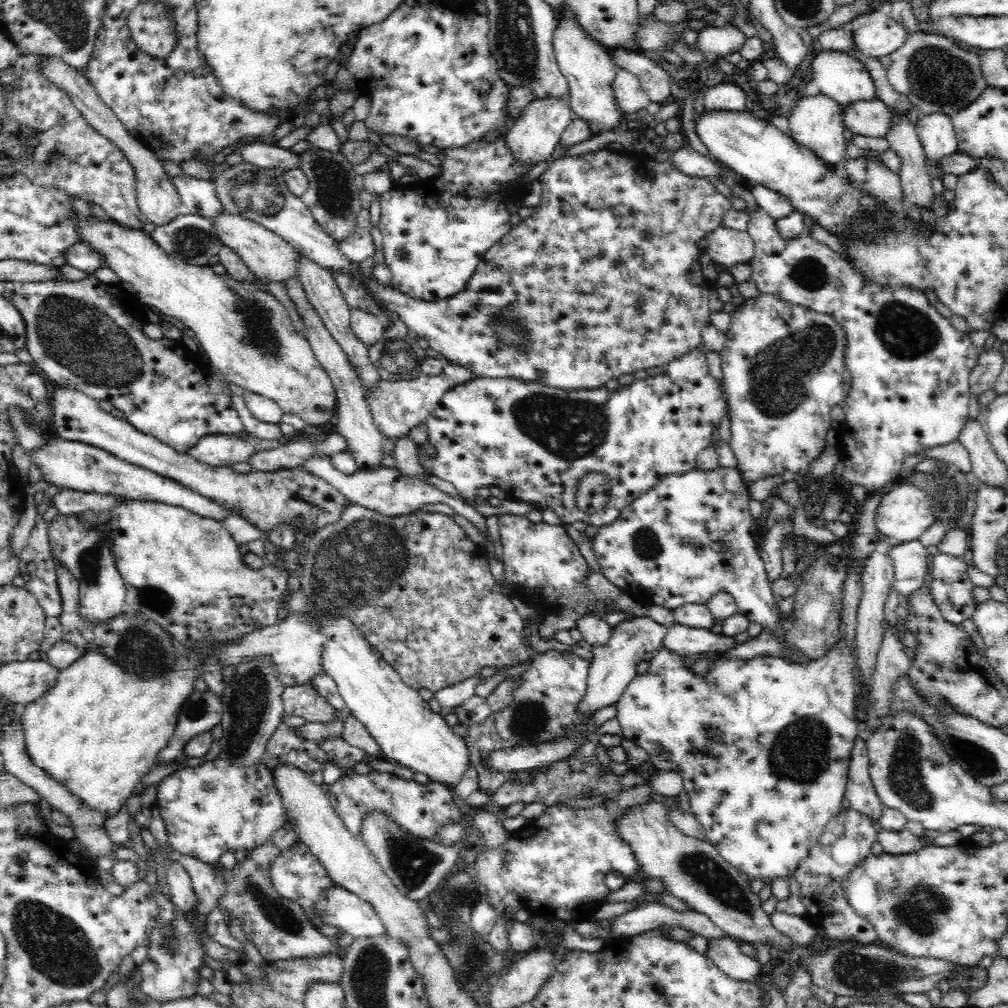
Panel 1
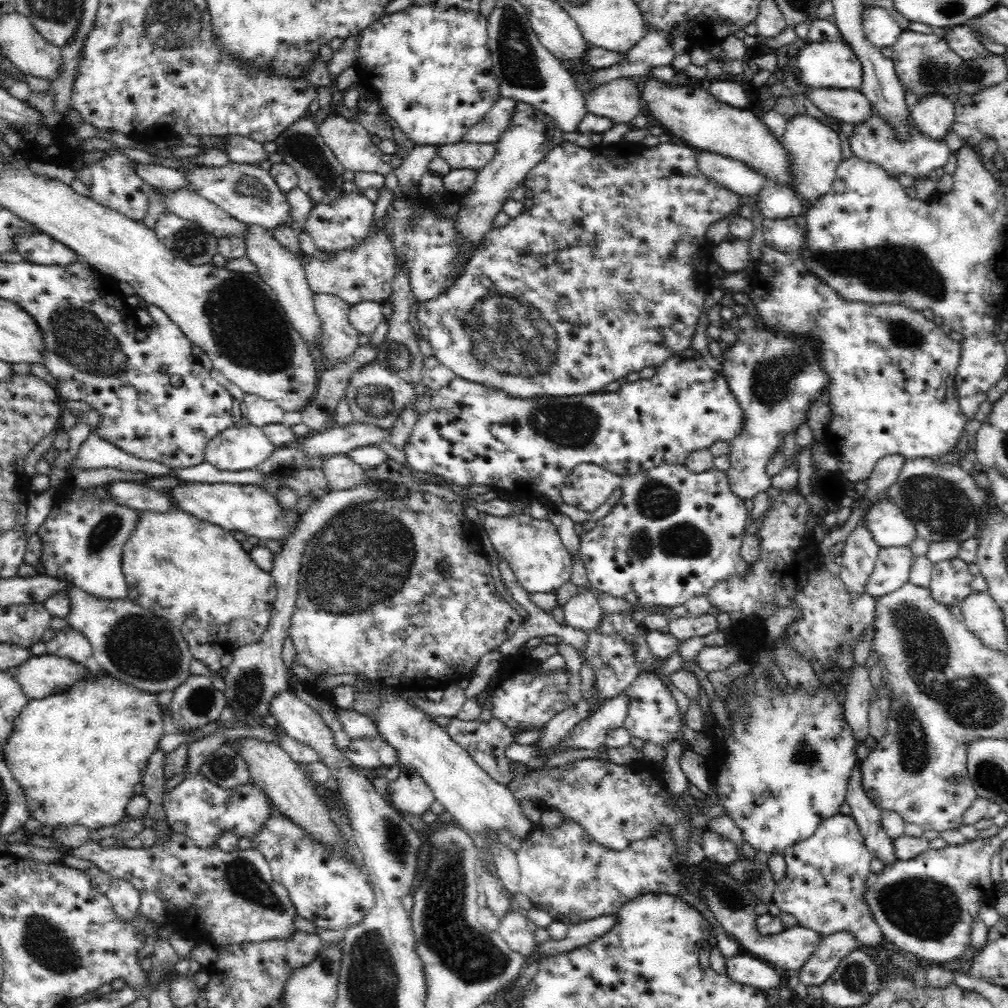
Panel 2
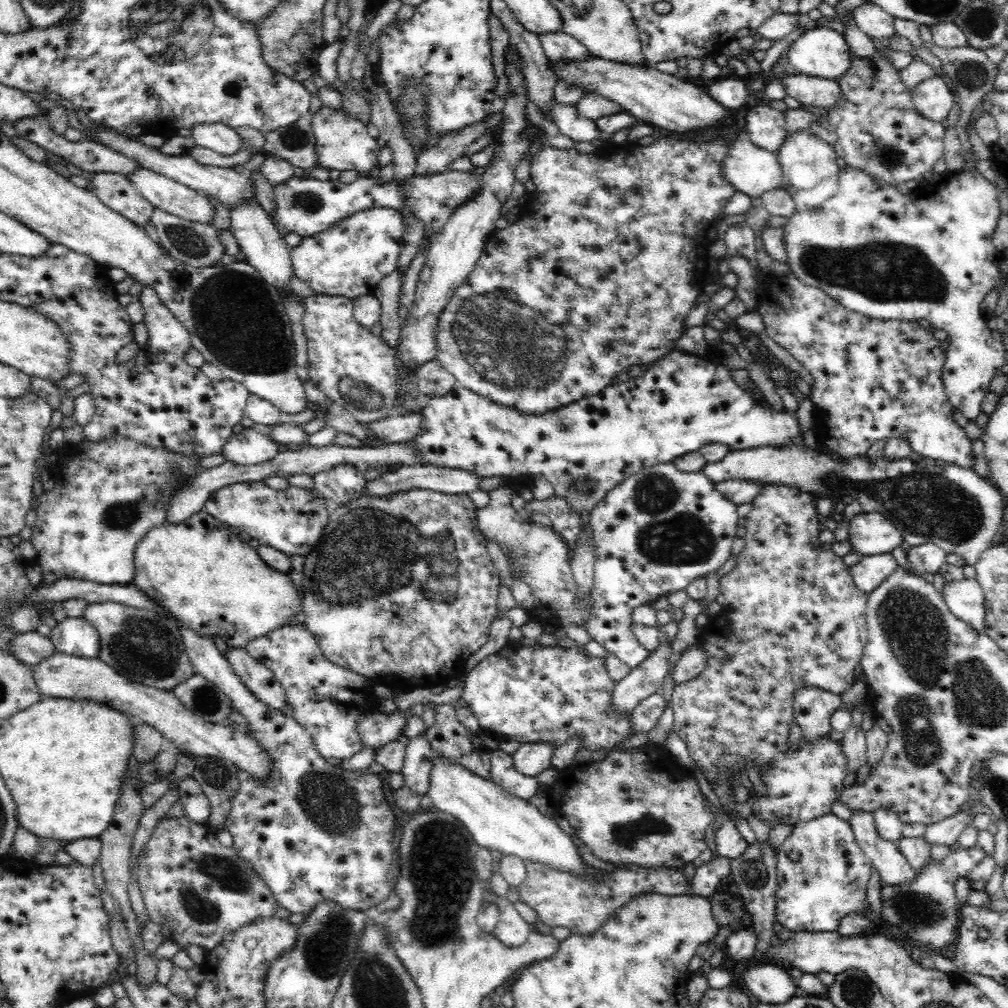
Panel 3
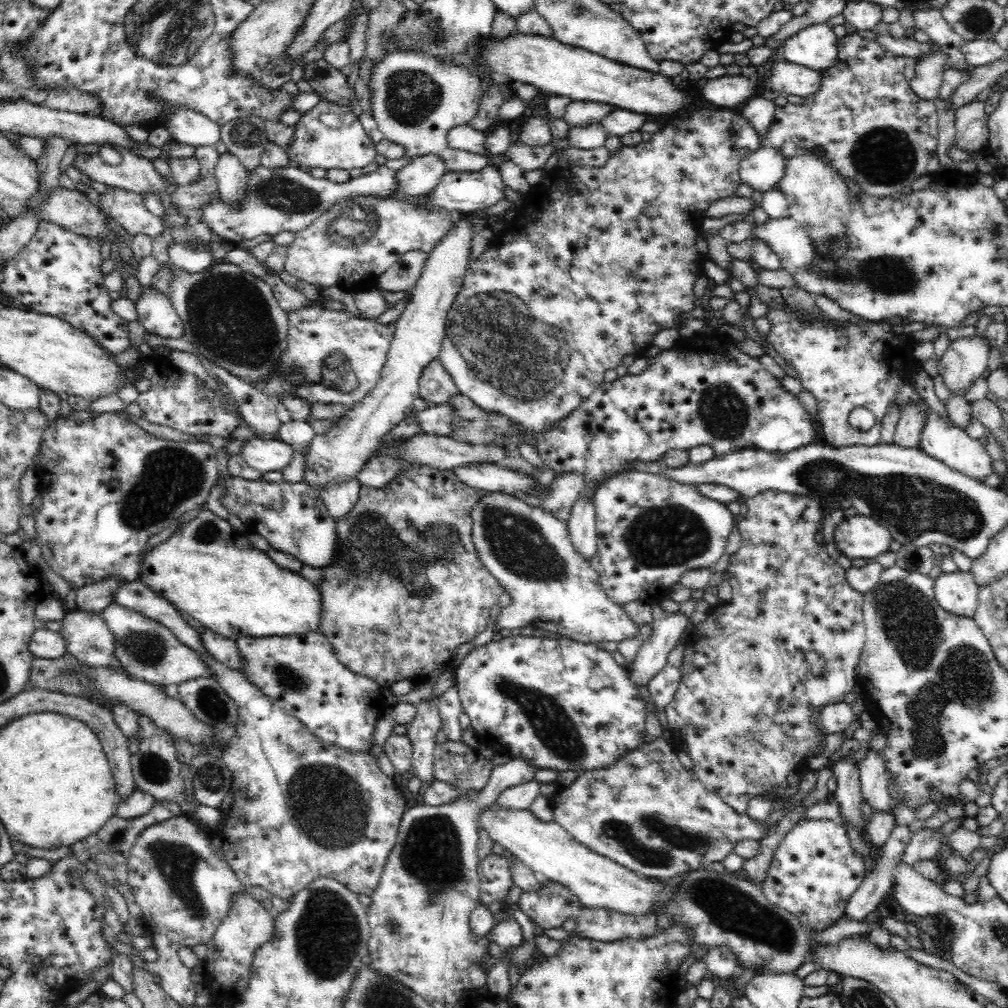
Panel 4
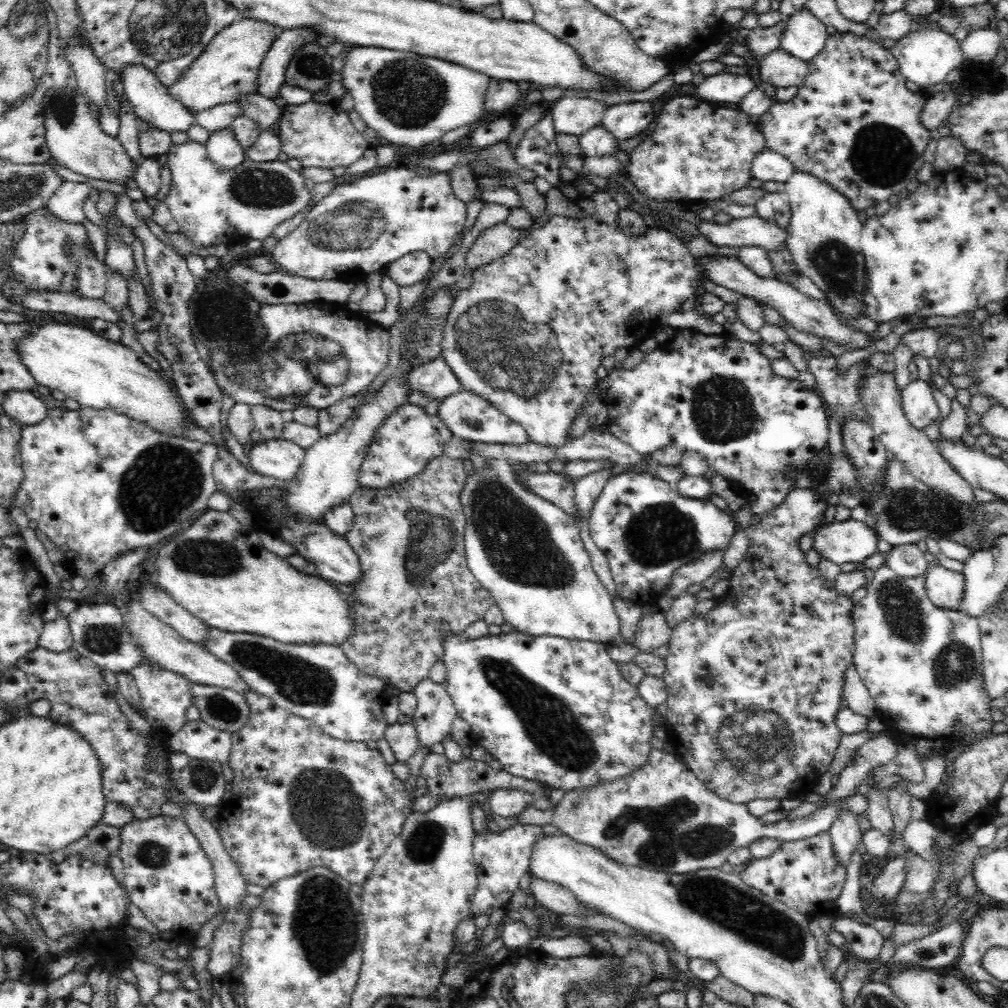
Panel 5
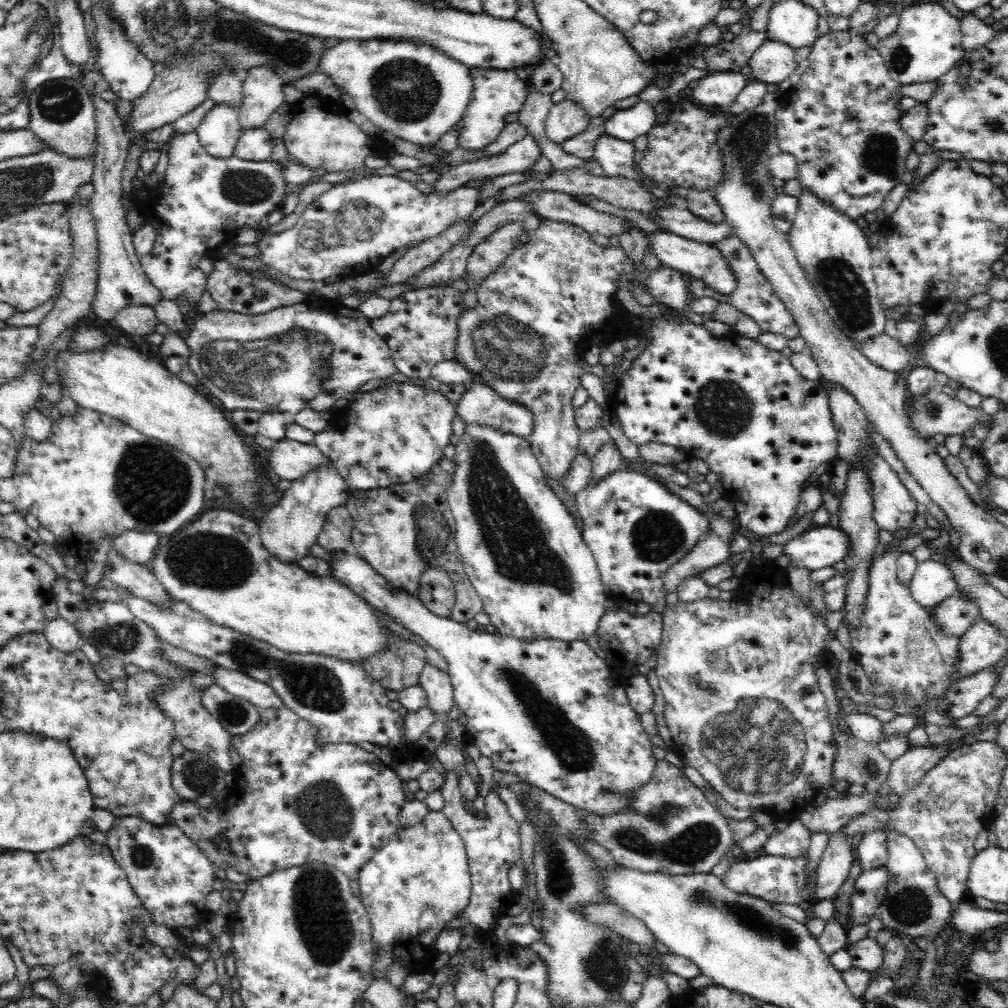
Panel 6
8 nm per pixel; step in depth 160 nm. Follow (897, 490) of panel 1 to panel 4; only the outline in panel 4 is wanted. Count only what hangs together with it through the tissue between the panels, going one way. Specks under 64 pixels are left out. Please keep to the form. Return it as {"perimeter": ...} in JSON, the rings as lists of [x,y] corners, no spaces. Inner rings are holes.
{"perimeter":[[[861,515],[845,518],[834,528],[836,549],[851,560],[874,560],[882,552],[889,551],[892,541],[888,529]]]}

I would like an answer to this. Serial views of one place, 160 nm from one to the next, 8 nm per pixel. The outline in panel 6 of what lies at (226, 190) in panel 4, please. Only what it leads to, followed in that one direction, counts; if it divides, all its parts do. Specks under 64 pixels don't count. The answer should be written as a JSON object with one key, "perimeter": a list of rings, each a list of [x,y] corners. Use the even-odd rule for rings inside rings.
{"perimeter":[[[215,103],[200,120],[195,134],[199,144],[214,158],[232,157],[232,150],[243,129],[239,124],[238,106]]]}

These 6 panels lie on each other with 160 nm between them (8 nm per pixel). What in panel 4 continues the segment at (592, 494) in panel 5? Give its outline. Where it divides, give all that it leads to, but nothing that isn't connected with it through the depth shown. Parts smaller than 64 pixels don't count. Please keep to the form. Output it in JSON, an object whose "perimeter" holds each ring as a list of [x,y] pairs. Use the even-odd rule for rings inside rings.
{"perimeter":[[[579,496],[574,502],[567,529],[572,545],[582,559],[591,560],[597,552],[596,505],[594,498]]]}

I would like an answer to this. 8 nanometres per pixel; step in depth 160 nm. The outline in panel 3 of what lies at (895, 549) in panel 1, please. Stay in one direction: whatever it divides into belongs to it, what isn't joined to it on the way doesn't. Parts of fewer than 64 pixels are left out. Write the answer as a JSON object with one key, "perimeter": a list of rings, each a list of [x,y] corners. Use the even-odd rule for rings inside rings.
{"perimeter":[[[878,554],[860,558],[851,566],[851,575],[855,585],[865,593],[872,592],[886,576],[890,576],[896,568],[896,559],[892,554]]]}

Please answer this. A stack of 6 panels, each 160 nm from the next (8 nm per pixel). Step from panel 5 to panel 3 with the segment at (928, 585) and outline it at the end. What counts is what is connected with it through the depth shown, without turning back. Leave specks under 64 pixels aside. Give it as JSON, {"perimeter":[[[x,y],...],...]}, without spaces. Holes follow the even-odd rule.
{"perimeter":[[[960,578],[943,584],[941,596],[947,610],[972,629],[984,632],[984,591],[975,578]]]}

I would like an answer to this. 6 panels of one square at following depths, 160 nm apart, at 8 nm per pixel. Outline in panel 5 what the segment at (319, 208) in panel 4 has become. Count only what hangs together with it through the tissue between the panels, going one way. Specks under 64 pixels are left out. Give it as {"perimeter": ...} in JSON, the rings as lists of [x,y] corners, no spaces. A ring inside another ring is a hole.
{"perimeter":[[[188,138],[166,150],[171,185],[163,202],[178,223],[176,233],[186,236],[194,247],[225,244],[229,247],[248,238],[264,240],[282,220],[292,218],[310,202],[304,177],[279,159],[252,162],[248,159],[230,170],[220,170],[207,153],[205,144]]]}

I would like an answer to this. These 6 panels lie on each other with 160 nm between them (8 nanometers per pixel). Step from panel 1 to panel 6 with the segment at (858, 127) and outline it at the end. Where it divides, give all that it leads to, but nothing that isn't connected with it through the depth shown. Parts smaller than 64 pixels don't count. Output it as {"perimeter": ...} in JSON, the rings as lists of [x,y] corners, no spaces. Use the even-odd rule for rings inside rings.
{"perimeter":[[[765,39],[756,53],[748,60],[756,81],[766,84],[780,84],[794,73],[795,49],[782,42]]]}

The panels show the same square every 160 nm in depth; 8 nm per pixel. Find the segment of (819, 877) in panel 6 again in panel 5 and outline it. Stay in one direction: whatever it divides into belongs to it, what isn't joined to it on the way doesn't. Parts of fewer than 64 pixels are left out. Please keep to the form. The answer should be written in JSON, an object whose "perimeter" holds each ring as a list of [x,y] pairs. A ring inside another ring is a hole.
{"perimeter":[[[842,811],[832,823],[828,833],[832,839],[834,857],[838,865],[846,870],[850,865],[852,854],[862,849],[861,836],[863,833],[860,831],[857,818],[848,811]]]}

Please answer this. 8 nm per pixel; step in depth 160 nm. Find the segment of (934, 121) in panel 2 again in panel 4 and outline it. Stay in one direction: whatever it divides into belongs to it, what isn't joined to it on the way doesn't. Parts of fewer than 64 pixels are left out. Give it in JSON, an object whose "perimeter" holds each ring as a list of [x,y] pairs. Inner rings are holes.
{"perimeter":[[[934,44],[926,55],[916,58],[916,76],[910,82],[911,89],[924,100],[934,100],[939,95],[940,84],[949,67],[950,56],[938,44]]]}

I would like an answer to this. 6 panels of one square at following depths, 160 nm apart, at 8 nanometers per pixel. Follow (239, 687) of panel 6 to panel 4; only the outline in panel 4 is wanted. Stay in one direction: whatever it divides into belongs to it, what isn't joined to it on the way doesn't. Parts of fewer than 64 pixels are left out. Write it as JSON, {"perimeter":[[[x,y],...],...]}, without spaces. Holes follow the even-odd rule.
{"perimeter":[[[116,602],[110,604],[102,615],[115,636],[115,657],[133,678],[170,687],[190,679],[215,678],[211,666],[192,647],[182,644],[168,627]]]}

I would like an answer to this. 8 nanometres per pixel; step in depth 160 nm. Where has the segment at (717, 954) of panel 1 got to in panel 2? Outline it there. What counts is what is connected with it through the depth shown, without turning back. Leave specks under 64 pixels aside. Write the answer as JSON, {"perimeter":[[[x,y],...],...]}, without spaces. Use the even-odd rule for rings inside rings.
{"perimeter":[[[738,954],[726,959],[727,976],[734,982],[752,986],[767,994],[778,994],[782,988],[782,976],[768,963],[750,954]]]}

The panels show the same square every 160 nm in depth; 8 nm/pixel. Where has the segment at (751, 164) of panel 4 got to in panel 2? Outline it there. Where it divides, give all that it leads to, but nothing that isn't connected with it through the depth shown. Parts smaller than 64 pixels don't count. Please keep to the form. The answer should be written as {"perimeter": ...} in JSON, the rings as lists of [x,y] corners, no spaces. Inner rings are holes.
{"perimeter":[[[702,151],[697,156],[697,161],[698,168],[704,176],[740,196],[757,195],[766,183],[773,183],[773,180],[762,176],[741,160],[721,154]]]}

